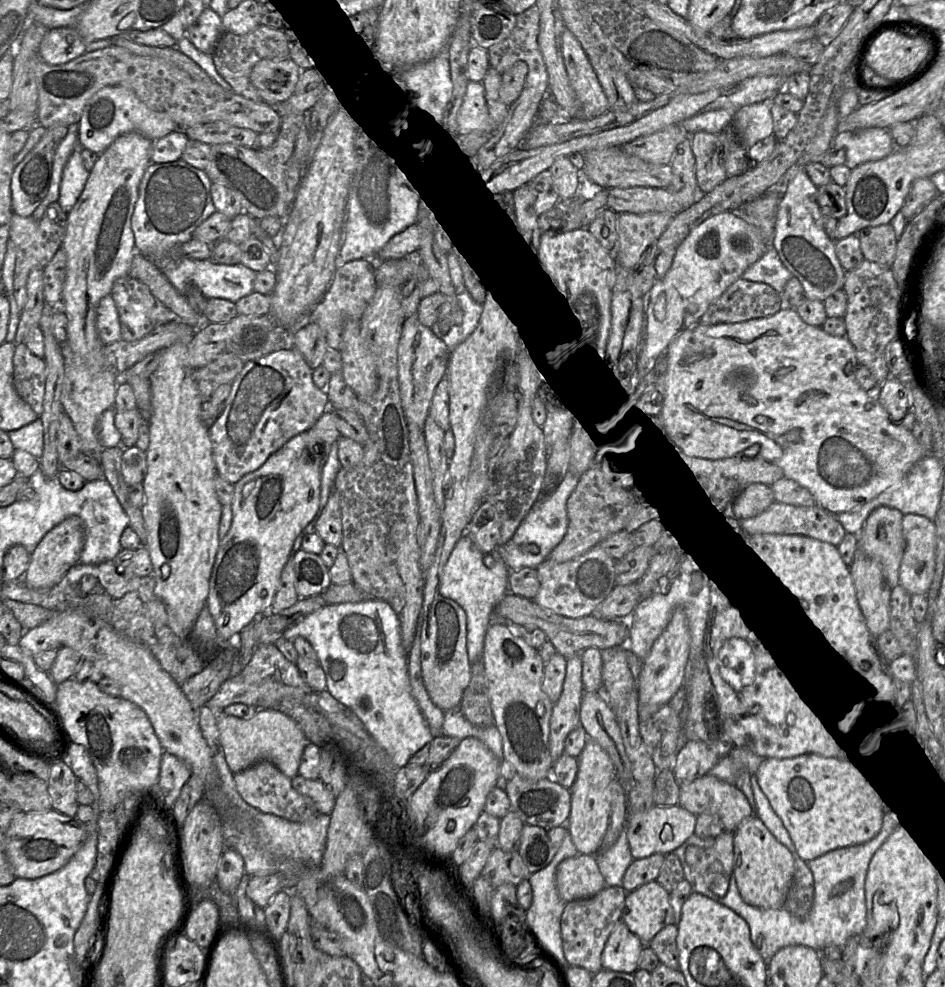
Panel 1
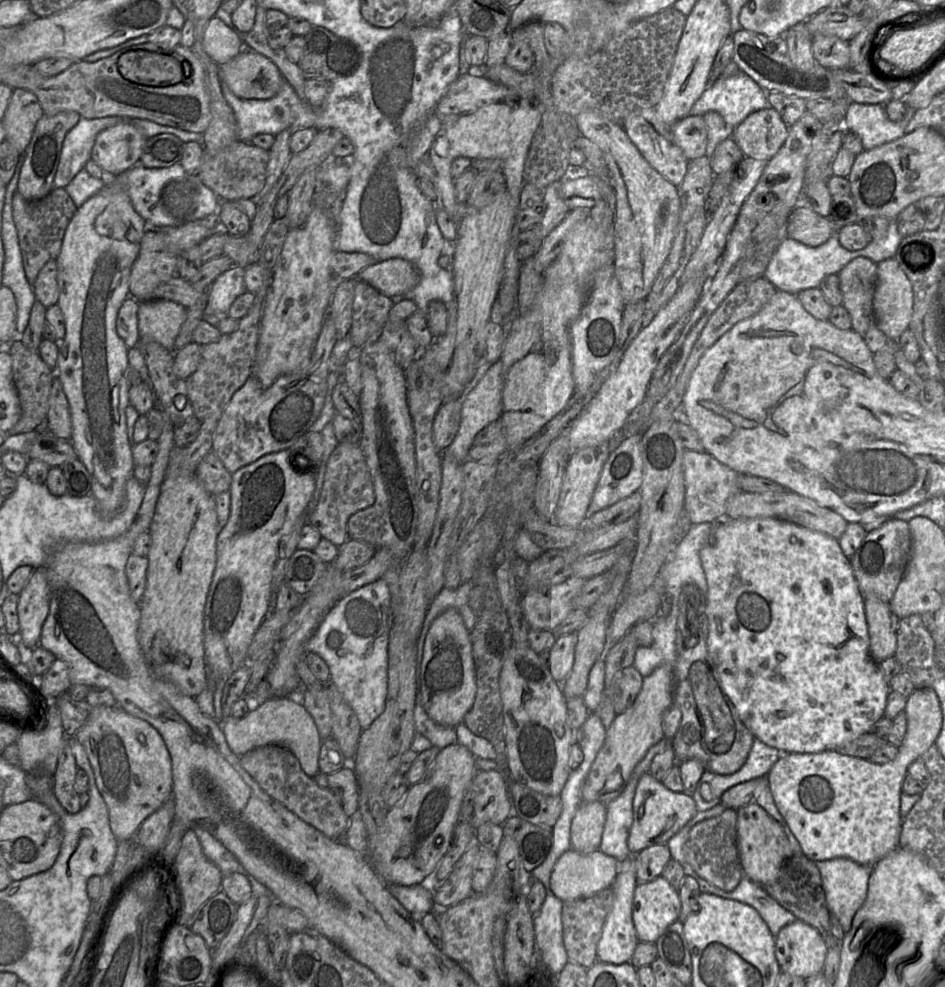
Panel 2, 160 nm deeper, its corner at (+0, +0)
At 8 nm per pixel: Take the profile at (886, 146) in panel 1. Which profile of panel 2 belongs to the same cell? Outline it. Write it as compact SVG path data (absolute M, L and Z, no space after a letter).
M850 102L843 127L856 133L861 138L863 150L869 150L904 136L904 129L915 111L907 107L903 119L893 122L887 118L883 105Z

